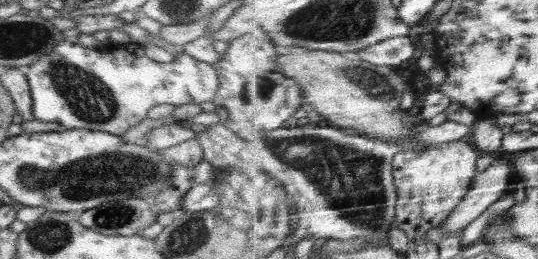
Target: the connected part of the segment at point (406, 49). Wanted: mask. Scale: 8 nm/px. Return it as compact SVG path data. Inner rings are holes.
M400 36L357 53L368 63L399 68L416 56L416 44L408 36Z

